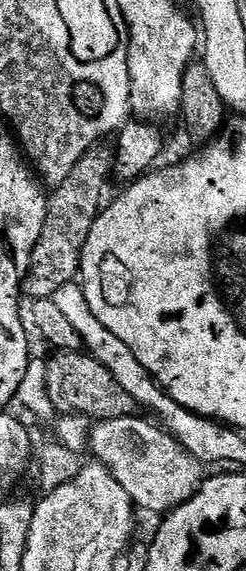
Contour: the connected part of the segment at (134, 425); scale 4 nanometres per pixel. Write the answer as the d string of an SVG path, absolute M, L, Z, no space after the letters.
M134 414L98 422L89 433L88 450L93 451L92 458L104 465L115 481L127 489L140 510L142 507L145 511L160 513L174 511L201 488L203 464L168 430L162 429L156 422L148 423L139 418Z

